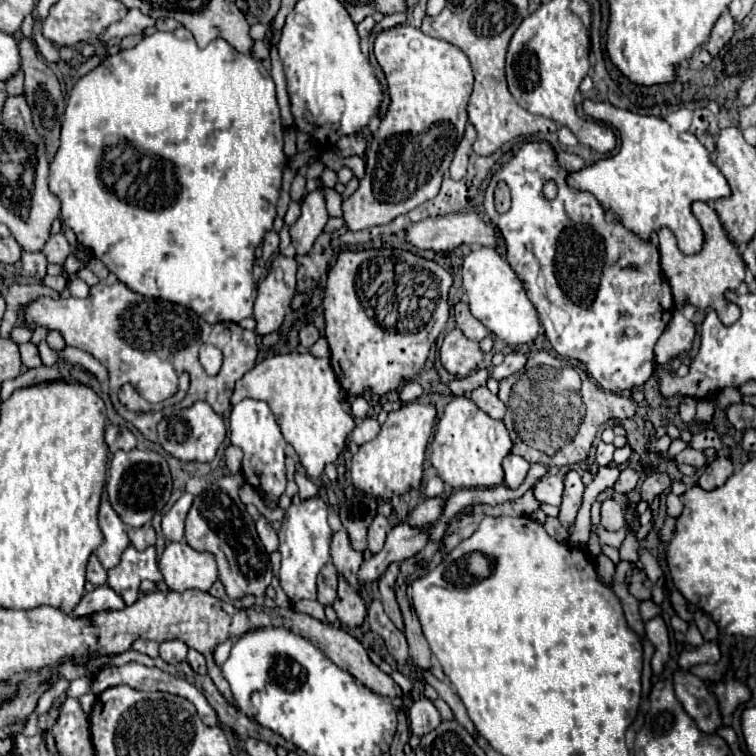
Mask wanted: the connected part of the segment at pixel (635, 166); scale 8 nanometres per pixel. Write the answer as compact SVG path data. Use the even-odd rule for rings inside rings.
M586 99L584 113L614 125L620 133L622 147L616 155L574 171L570 175L572 189L592 193L604 209L614 213L614 219L622 221L622 225L642 241L650 241L652 233L660 227L668 227L674 231L686 255L700 253L704 242L702 227L692 215L690 205L692 201L716 200L730 193L724 175L712 163L706 147L690 131L672 131L660 117L638 115L606 101Z

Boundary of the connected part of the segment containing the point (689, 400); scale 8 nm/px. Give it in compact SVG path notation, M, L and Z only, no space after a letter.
M682 397L680 399L680 403L678 403L678 413L680 413L680 417L682 417L682 421L684 423L692 423L692 419L694 419L694 415L696 415L696 397Z

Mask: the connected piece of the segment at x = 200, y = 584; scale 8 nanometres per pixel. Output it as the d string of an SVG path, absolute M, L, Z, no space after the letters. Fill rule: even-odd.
M186 541L170 543L160 559L160 571L172 591L208 591L218 579L216 559L208 551L196 551Z

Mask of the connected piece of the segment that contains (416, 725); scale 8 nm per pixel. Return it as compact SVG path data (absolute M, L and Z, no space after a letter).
M420 697L418 701L412 703L412 707L408 711L408 719L410 719L410 731L418 737L422 737L424 733L430 733L432 729L436 729L442 723L440 711L426 697Z

